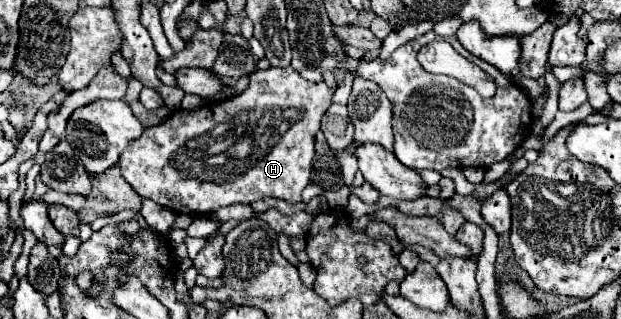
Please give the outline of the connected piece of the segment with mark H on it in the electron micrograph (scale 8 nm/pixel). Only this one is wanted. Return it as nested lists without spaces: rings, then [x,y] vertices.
[[[292,66],[256,70],[248,80],[248,88],[238,96],[198,110],[176,110],[166,122],[146,128],[144,134],[132,140],[126,152],[122,152],[120,168],[124,180],[142,198],[150,198],[188,216],[204,216],[230,204],[252,204],[264,196],[300,202],[300,194],[310,182],[314,136],[320,130],[324,112],[332,104],[332,90],[324,82],[312,84],[304,80]]]

